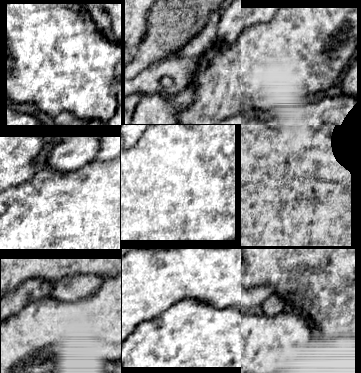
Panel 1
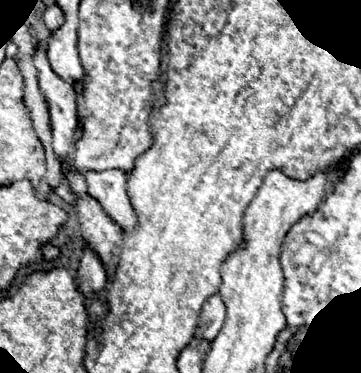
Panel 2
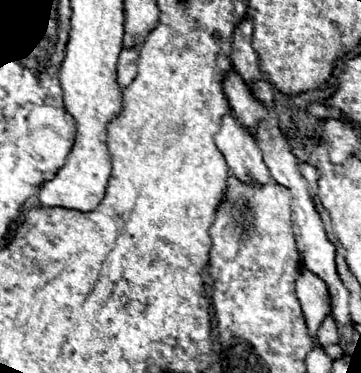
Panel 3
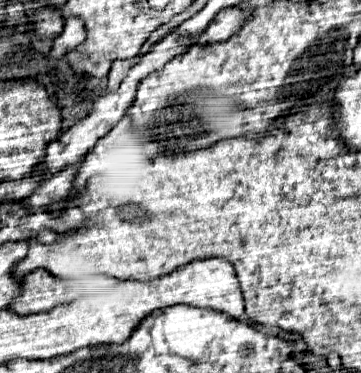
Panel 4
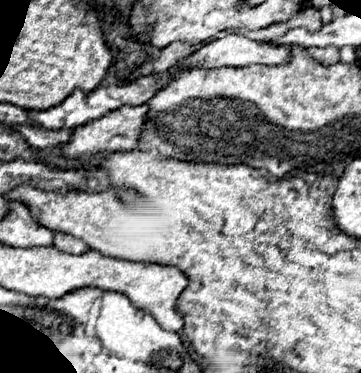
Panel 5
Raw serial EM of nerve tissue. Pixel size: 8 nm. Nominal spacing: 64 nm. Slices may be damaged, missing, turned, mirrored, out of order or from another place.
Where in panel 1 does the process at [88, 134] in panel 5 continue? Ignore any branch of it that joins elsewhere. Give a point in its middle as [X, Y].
[156, 114]

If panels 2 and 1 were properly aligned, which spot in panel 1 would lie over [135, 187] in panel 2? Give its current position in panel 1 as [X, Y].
[151, 138]

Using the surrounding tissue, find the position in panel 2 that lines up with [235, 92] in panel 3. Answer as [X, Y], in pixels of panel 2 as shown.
[113, 272]

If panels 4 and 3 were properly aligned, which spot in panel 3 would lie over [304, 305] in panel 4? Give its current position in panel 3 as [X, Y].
[24, 256]

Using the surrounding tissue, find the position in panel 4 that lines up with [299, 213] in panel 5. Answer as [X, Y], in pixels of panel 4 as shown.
[299, 160]

